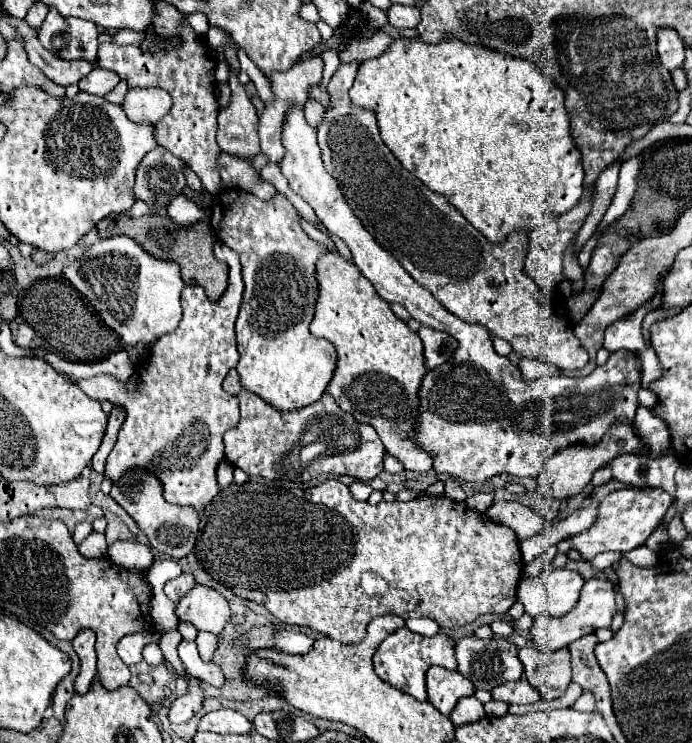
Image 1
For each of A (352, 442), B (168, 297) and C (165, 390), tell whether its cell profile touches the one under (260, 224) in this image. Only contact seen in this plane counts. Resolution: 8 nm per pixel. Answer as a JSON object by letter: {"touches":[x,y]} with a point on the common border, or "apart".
{"A":{"touches":[275,407]},"B":"apart","C":{"touches":[241,299]}}

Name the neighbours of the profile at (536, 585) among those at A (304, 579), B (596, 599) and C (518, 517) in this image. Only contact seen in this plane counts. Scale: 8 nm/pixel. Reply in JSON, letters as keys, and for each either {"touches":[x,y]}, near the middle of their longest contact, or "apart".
{"A":{"touches":[516,589]},"B":{"touches":[567,611]},"C":"apart"}

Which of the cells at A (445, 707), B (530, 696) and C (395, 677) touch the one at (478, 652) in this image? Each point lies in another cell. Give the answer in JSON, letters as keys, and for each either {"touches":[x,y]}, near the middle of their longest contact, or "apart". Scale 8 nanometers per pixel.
{"A":{"touches":[467,678]},"B":{"touches":[506,681]},"C":{"touches":[454,656]}}

